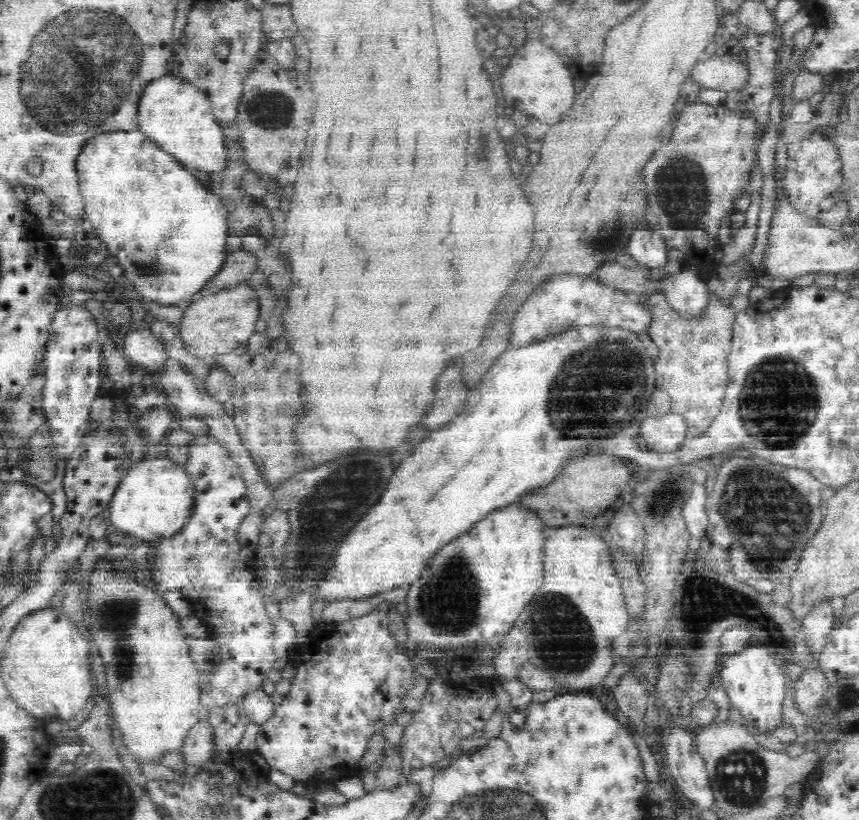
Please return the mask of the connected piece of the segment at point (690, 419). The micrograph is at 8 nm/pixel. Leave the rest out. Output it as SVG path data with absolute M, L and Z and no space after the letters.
M657 292L646 302L652 311L652 320L646 329L659 348L655 359L656 384L670 396L672 410L680 412L688 426L706 430L718 416L726 392L727 358L735 312L732 307L727 308L714 300L714 296L704 320L690 320L678 315Z

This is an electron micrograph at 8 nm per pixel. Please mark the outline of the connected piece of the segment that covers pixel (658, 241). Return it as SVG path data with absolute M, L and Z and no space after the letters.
M644 226L634 232L627 254L633 256L639 267L654 271L662 270L668 264L668 251L663 238Z

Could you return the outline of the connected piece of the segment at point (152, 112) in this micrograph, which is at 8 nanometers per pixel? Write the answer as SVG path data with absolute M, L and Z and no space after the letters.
M170 74L157 78L150 83L139 102L139 129L150 140L174 154L184 168L193 170L204 170L212 174L226 168L228 162L228 149L224 141L224 126L217 120L216 114L211 109L212 99L194 85L176 78Z

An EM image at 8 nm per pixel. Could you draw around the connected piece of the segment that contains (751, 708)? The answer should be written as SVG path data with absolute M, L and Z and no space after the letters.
M750 645L746 650L728 657L727 660L721 683L728 693L729 700L736 706L744 722L754 724L762 737L773 736L778 728L785 727L782 714L786 712L786 670L764 645Z

